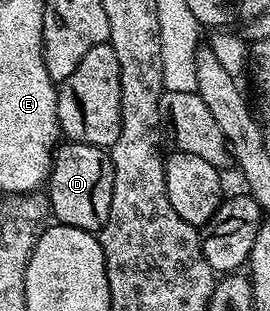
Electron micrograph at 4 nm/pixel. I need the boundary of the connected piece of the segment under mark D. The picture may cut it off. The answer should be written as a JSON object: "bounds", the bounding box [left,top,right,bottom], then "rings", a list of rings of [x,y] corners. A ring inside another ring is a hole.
{"bounds":[46,142,114,233],"rings":[[[64,142],[53,151],[46,195],[51,215],[59,223],[83,232],[99,233],[110,214],[110,198],[113,194],[114,166],[111,155],[105,149],[93,144]]]}

